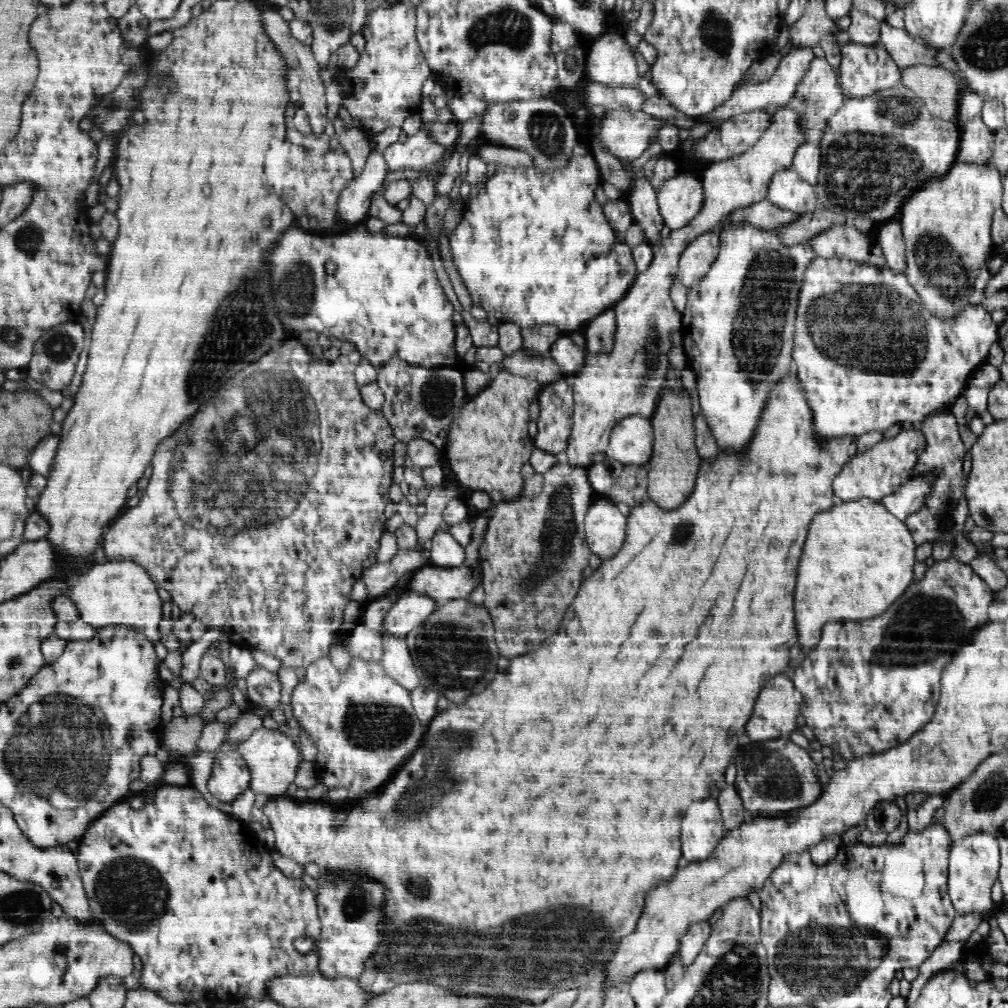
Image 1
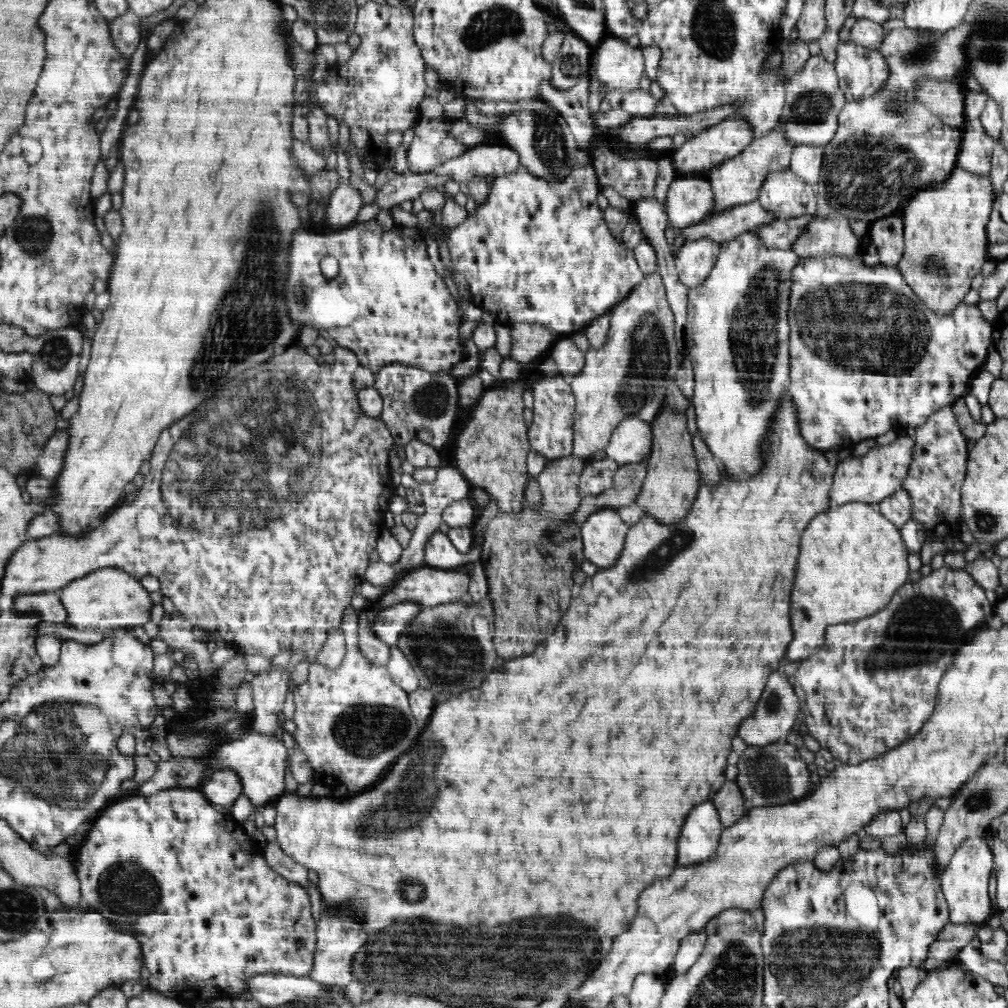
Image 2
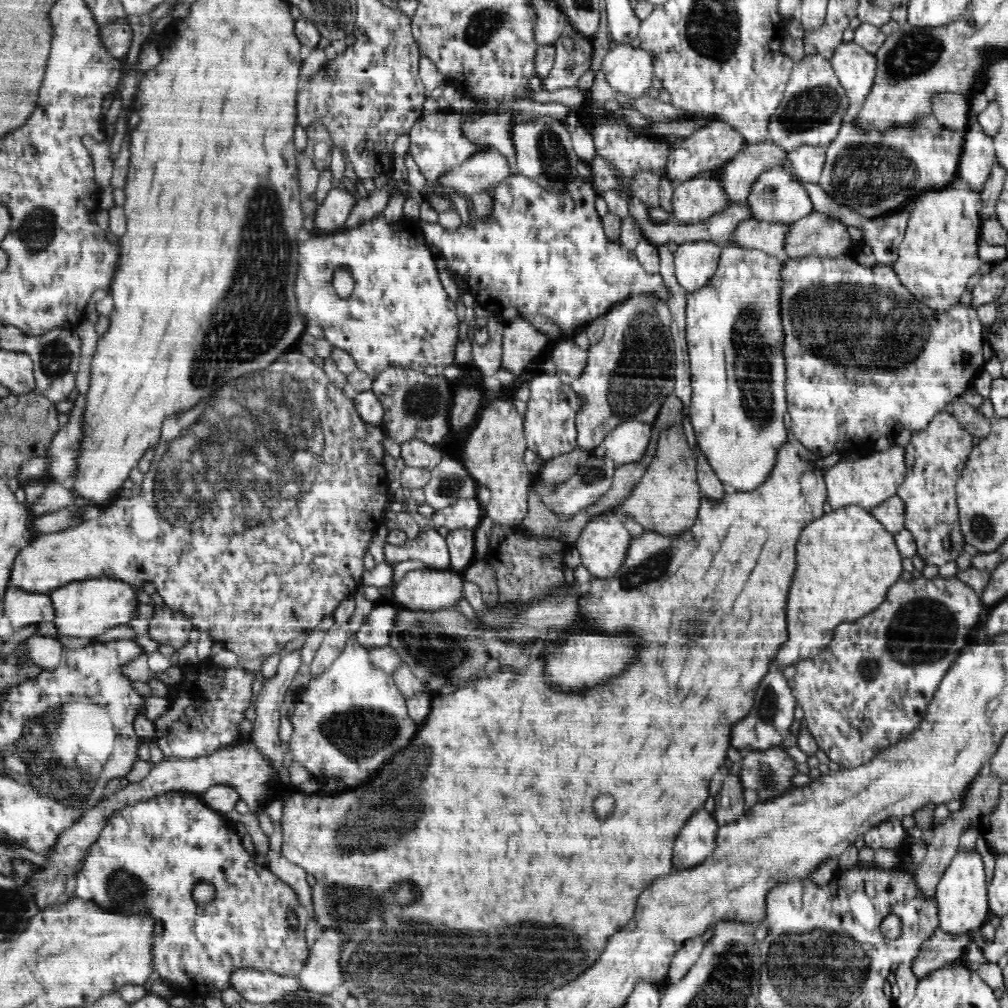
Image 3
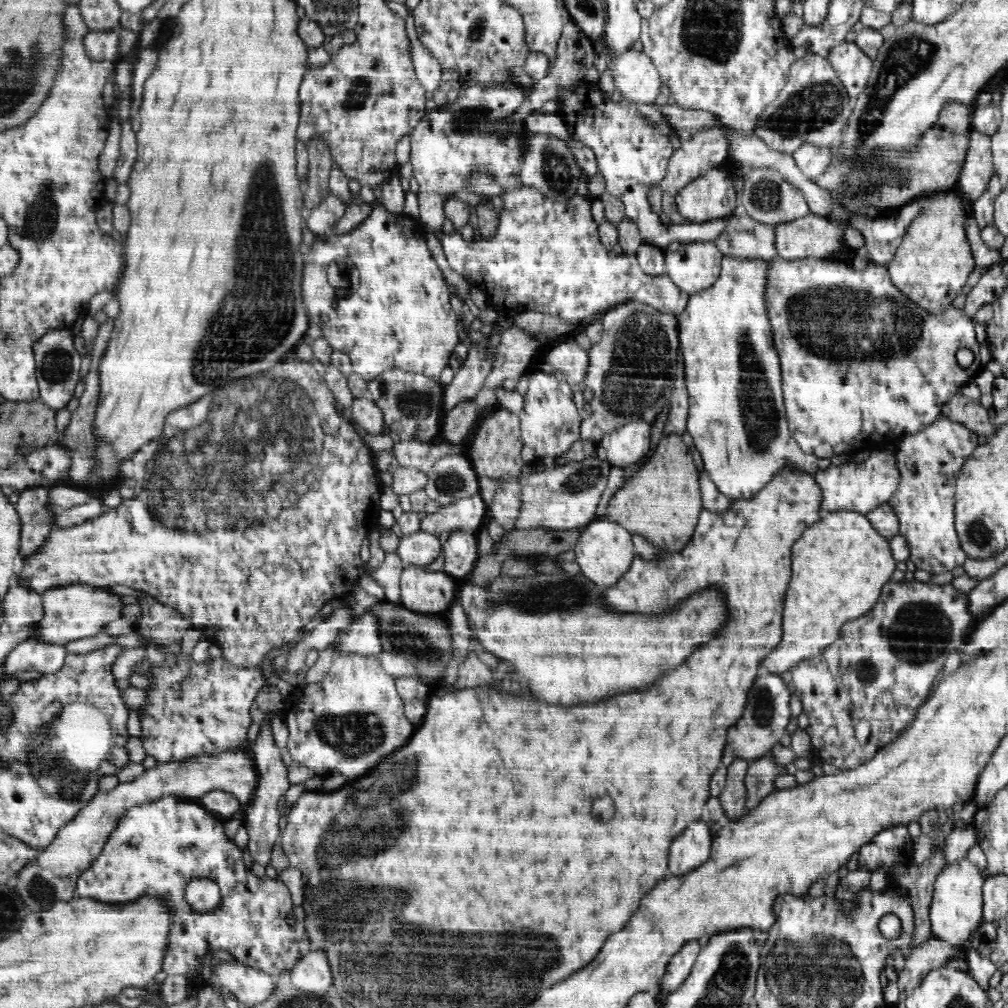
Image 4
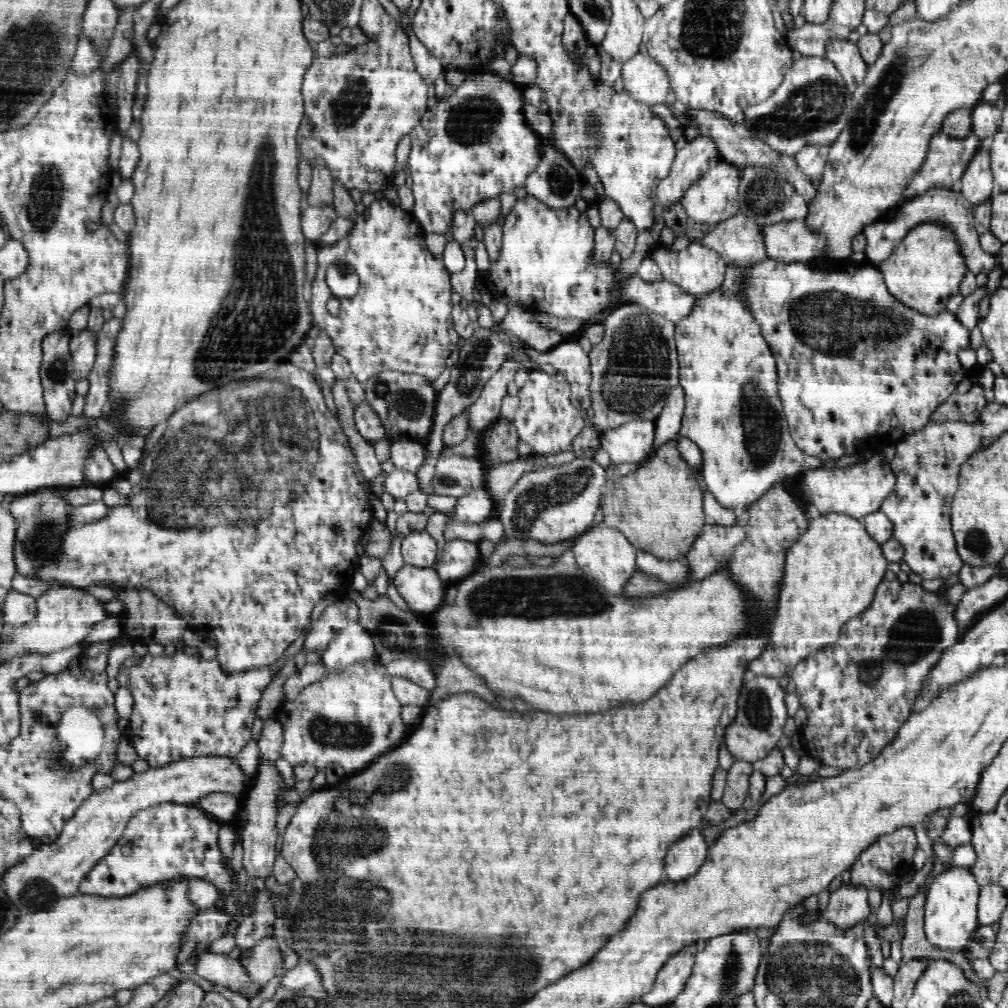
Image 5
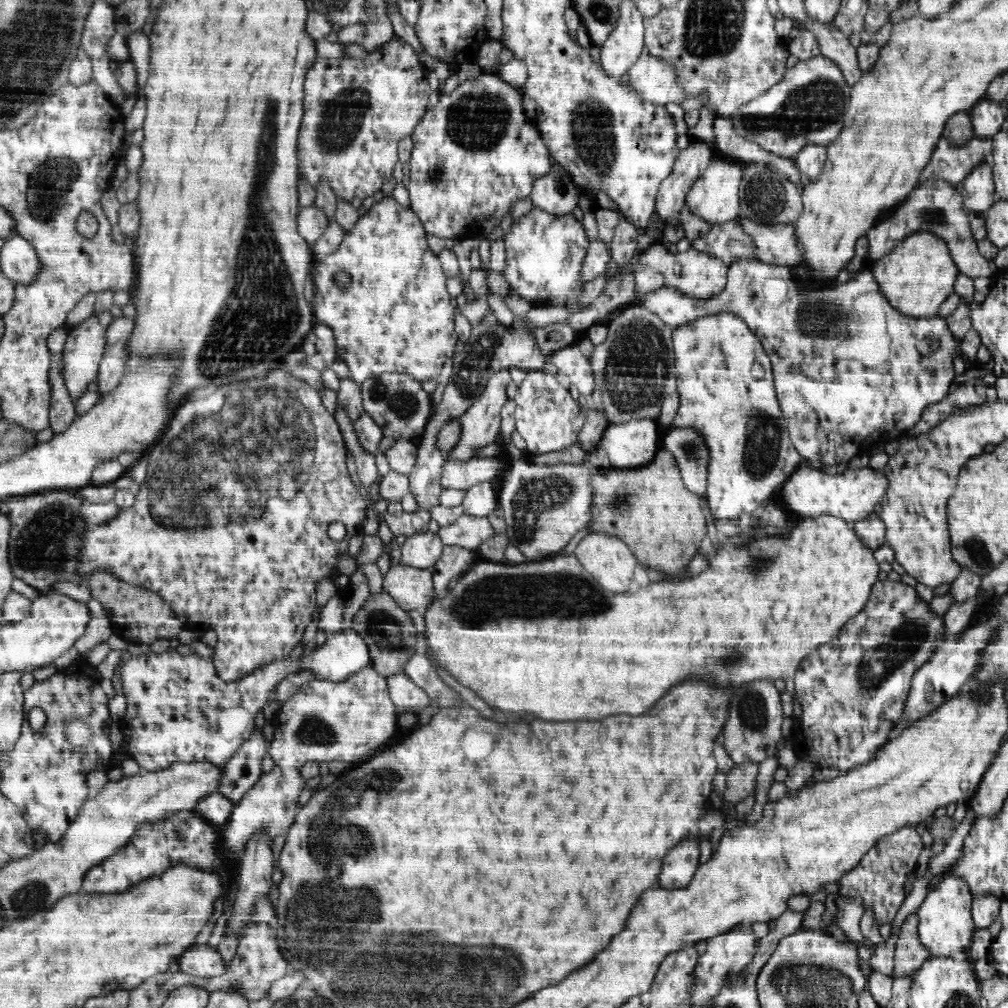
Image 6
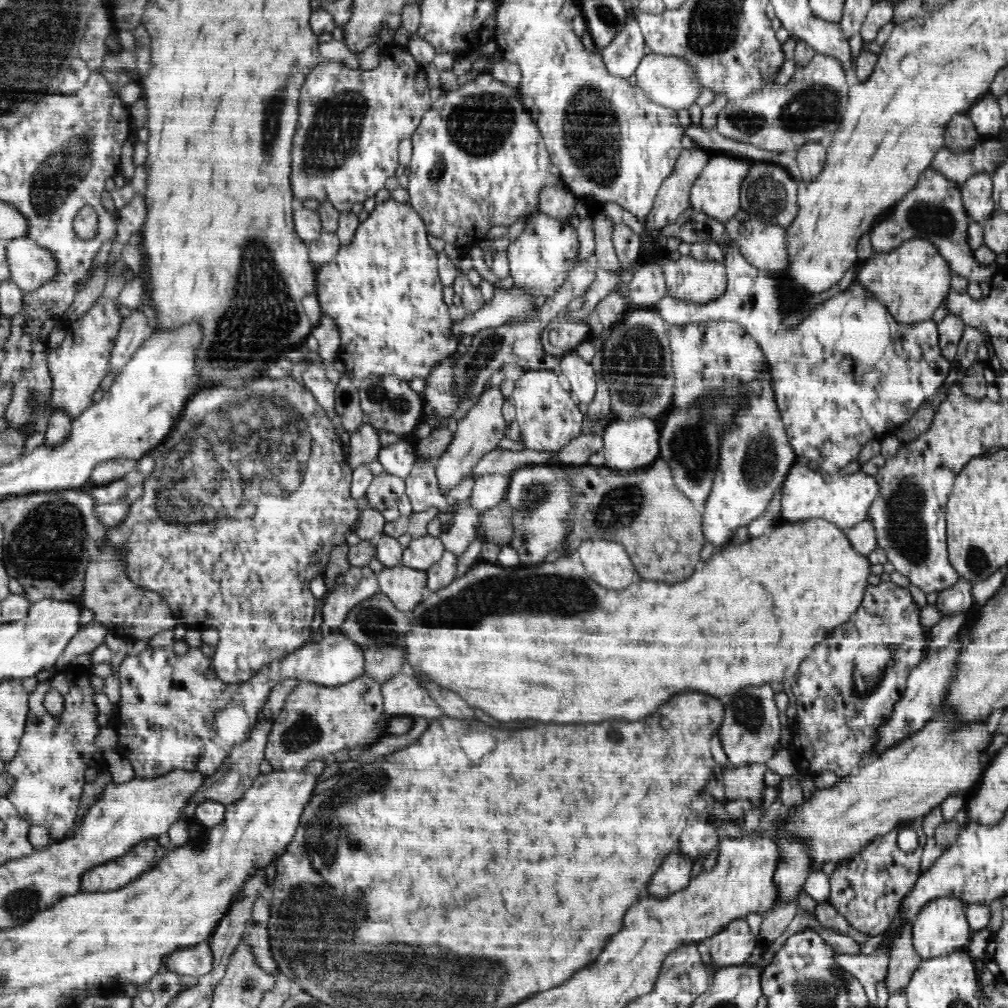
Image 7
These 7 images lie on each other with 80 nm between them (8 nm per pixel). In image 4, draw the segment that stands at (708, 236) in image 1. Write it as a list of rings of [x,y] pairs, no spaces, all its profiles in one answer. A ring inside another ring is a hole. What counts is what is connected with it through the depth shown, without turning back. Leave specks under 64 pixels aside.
[[[709,242],[686,243],[676,252],[664,251],[665,275],[689,296],[707,290],[721,274],[724,256]]]

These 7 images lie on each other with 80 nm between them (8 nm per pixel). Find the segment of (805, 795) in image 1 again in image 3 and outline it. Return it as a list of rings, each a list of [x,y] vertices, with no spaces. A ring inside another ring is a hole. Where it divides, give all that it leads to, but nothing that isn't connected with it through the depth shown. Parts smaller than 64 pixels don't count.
[[[782,748],[745,753],[748,756],[740,756],[737,762],[741,768],[741,786],[746,806],[788,794],[792,788],[788,780],[796,774],[796,763],[790,762],[792,758],[788,758]]]

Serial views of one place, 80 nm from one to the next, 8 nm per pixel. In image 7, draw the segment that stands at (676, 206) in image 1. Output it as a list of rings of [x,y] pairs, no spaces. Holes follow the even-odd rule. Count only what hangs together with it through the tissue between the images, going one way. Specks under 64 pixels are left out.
[[[713,153],[702,174],[694,181],[689,195],[689,204],[694,210],[704,213],[714,221],[730,221],[741,209],[740,190],[753,162],[724,153]]]

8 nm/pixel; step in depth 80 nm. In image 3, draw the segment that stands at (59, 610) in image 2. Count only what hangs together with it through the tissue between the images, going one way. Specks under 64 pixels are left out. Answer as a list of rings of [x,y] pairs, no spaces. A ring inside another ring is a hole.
[[[8,585],[3,603],[5,614],[16,630],[55,617],[49,593],[31,593]]]

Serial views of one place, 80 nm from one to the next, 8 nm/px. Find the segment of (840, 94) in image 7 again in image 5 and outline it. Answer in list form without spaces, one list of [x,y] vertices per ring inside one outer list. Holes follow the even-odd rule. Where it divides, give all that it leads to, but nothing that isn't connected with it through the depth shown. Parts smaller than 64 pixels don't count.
[[[826,56],[824,57],[800,57],[792,63],[787,70],[782,84],[762,104],[750,106],[746,110],[746,122],[744,125],[754,138],[770,145],[772,150],[778,153],[794,157],[804,146],[820,145],[830,146],[847,126],[847,118],[852,110],[852,93],[845,85],[840,71]]]

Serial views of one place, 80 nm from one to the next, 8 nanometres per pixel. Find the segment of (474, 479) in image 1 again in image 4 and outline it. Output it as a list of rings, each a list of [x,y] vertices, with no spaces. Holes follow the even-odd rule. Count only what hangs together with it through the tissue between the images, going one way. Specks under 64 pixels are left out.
[[[500,410],[488,412],[484,422],[478,428],[476,436],[470,446],[470,458],[472,458],[472,468],[476,471],[478,478],[488,476],[498,481],[498,490],[494,494],[494,500],[487,506],[488,520],[492,520],[504,527],[505,532],[512,532],[515,527],[515,518],[519,517],[520,510],[523,509],[523,498],[521,498],[521,488],[525,483],[526,476],[521,476],[521,468],[524,466],[524,459],[521,457],[521,450],[524,446],[521,439],[519,427],[519,415]]]

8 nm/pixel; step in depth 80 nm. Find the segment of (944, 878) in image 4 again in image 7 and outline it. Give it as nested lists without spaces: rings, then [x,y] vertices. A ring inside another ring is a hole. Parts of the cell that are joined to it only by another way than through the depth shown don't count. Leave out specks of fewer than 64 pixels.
[[[950,893],[930,899],[920,908],[920,912],[914,918],[912,934],[914,950],[921,960],[938,958],[966,949],[971,941],[972,932],[968,924],[966,906],[962,898]]]

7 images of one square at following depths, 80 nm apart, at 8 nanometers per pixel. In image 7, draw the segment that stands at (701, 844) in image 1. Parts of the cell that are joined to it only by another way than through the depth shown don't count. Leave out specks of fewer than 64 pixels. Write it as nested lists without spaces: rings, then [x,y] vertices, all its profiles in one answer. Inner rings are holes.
[[[674,849],[674,852],[662,862],[660,870],[655,872],[656,876],[651,878],[646,895],[666,895],[674,894],[676,891],[684,890],[691,880],[690,870],[693,861],[684,850]]]

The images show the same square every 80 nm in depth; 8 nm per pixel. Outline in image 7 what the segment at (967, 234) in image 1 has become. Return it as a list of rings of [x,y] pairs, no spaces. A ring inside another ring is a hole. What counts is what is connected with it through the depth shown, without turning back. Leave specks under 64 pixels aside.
[[[914,238],[904,241],[893,252],[874,254],[862,261],[855,278],[860,278],[899,322],[916,323],[932,319],[934,310],[951,292],[952,275],[947,260],[935,243],[929,238]]]

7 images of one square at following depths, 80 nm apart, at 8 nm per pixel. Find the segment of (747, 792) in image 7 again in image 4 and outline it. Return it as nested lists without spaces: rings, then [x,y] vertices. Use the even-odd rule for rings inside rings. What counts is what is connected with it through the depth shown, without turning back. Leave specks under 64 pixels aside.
[[[736,758],[728,766],[726,786],[718,798],[725,815],[730,820],[740,818],[747,811],[747,787],[745,786],[745,774],[748,763],[744,759]]]

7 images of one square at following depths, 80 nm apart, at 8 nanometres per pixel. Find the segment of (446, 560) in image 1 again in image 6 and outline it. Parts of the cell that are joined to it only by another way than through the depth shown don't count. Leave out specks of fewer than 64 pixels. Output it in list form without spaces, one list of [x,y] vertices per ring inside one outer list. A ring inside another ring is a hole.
[[[430,531],[407,537],[401,549],[401,562],[418,569],[431,569],[440,560],[443,542]]]

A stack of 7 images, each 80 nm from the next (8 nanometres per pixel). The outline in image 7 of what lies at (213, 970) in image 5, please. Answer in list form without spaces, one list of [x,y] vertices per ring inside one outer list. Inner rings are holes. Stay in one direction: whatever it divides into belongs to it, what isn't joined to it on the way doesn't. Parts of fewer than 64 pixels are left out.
[[[205,941],[168,955],[164,964],[166,964],[166,970],[170,972],[188,977],[199,977],[212,970],[212,961],[210,945]]]

